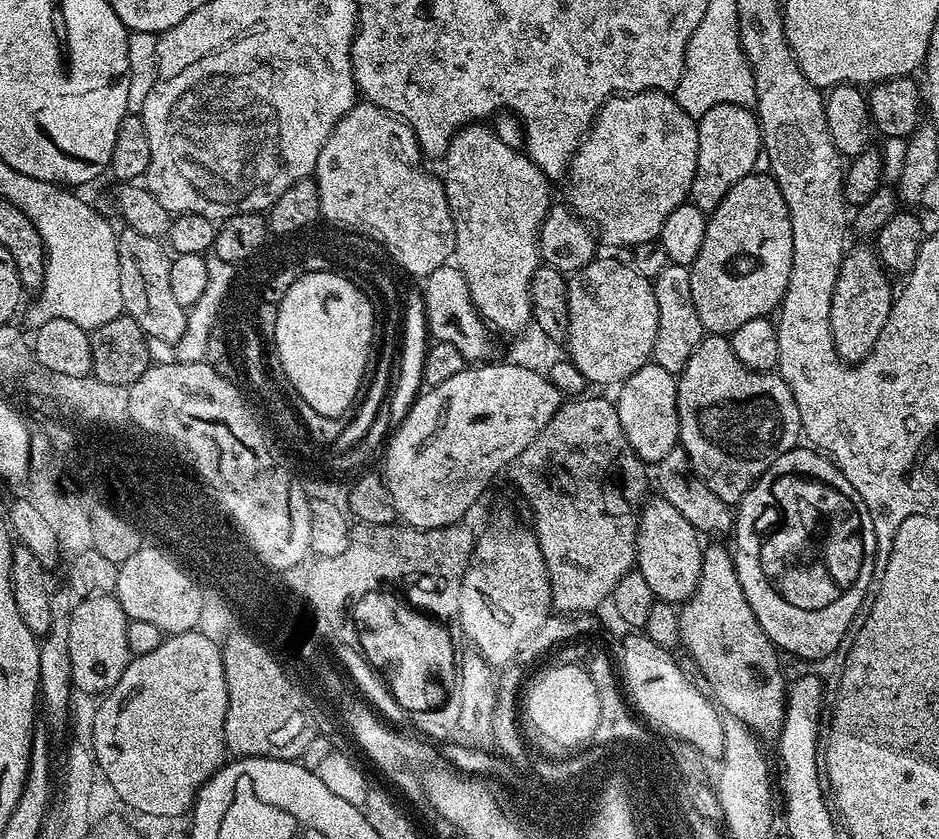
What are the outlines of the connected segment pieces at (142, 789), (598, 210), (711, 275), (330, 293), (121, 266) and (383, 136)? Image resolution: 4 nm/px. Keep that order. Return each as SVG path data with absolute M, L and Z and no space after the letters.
M193 630L169 635L150 654L132 656L122 678L99 701L90 749L110 780L117 801L144 816L191 813L200 787L226 763L224 723L228 691L221 645Z
M651 91L611 96L600 107L592 128L568 167L566 200L572 211L594 226L599 239L612 244L613 249L659 241L662 222L666 222L670 210L689 199L692 190L698 166L696 125L694 117L678 106L675 95Z
M753 174L734 182L722 198L722 202L708 216L706 238L702 238L702 250L690 265L690 290L694 294L694 306L705 333L731 334L750 318L771 317L780 307L790 282L790 266L794 254L794 238L790 230L790 210L776 179L770 174Z
M318 271L308 272L304 276L300 276L288 290L276 308L277 312L277 332L274 335L276 341L275 359L282 362L282 370L286 374L286 378L290 378L290 382L294 386L294 390L298 390L298 394L302 394L302 398L310 406L314 406L314 410L319 416L334 416L337 418L343 417L344 411L348 407L351 409L357 403L358 397L362 392L362 385L366 380L366 373L370 368L370 360L368 364L368 351L372 348L372 335L376 332L376 316L377 309L372 308L366 294L362 292L358 285L349 280L347 275L341 274L339 271Z
M124 226L119 229L116 238L118 290L122 290L124 312L138 322L146 336L174 346L186 330L188 313L170 291L172 262L169 249L165 245L164 249L162 245L160 240L146 238L146 234L138 234L138 230L133 228Z
M357 102L340 119L338 126L326 138L322 154L318 154L314 179L318 186L320 215L337 224L345 233L359 234L364 228L412 228L412 240L418 240L418 278L425 278L432 271L453 259L454 222L450 206L444 197L444 185L420 165L422 153L414 130L404 120L378 106Z

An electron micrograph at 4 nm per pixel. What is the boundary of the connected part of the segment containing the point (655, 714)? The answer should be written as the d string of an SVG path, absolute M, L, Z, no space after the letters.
M629 634L623 637L621 644L624 645L620 648L620 660L618 656L618 676L634 708L636 703L635 711L653 720L662 731L685 740L689 749L717 756L724 725L721 709L692 685L691 678L676 665L667 647L652 641L645 634Z

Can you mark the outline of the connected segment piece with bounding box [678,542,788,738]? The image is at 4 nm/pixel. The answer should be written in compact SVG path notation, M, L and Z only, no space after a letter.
M720 542L709 544L712 545L704 548L702 574L696 587L696 593L684 601L678 612L679 643L688 647L693 662L700 667L701 674L708 679L708 684L712 687L711 695L715 703L727 715L738 718L751 732L755 732L757 737L779 737L784 721L784 703L788 700L781 653L772 643L771 638L762 630L758 618L754 618L754 610L750 610L750 602L746 602L746 594L742 594L742 582L738 582L732 552L724 549Z

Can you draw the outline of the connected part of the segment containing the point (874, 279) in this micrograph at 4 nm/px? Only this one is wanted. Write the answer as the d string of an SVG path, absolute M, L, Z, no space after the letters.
M875 247L852 248L843 253L830 298L830 334L834 350L846 364L859 364L874 350L890 318L894 288L884 271Z

